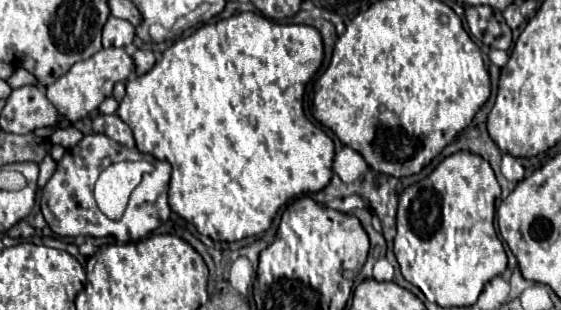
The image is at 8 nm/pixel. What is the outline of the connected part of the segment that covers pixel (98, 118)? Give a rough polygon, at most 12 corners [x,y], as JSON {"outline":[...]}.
{"outline":[[96,114],[94,132],[134,148],[132,130],[116,116]]}

